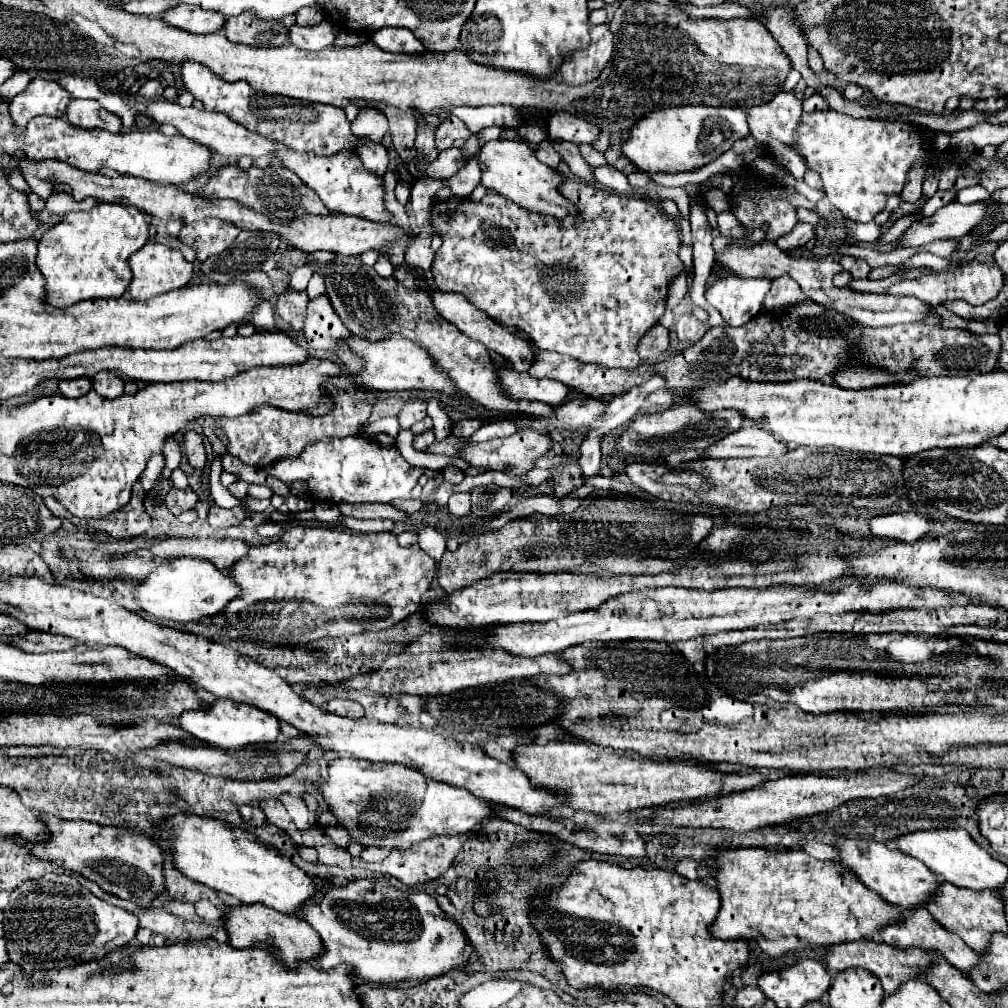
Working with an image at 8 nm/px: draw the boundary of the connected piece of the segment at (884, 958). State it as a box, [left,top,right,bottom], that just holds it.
[824,940,930,994]

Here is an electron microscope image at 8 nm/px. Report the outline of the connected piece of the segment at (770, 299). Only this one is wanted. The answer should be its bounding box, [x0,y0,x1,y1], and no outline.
[764,274,806,312]

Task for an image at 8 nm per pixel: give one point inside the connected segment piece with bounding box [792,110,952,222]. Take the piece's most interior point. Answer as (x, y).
(863, 161)

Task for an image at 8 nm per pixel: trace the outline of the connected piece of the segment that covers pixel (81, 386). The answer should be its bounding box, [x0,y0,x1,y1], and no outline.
[60,378,92,398]

